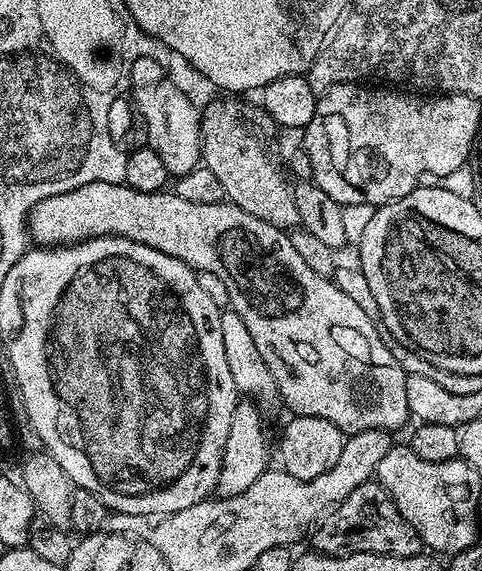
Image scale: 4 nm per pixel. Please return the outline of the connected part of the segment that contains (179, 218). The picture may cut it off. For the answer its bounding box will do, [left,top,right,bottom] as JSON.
[27,181,409,435]

